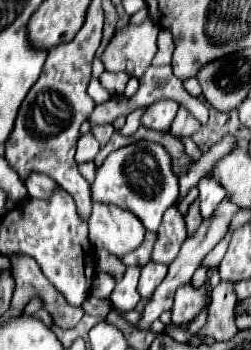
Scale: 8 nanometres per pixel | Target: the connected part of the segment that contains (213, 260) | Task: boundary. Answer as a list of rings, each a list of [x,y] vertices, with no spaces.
[[[228,230],[226,232],[226,236],[222,238],[222,242],[204,258],[204,262],[202,264],[206,264],[206,266],[218,266],[220,262],[222,262],[222,258],[224,258],[224,254],[226,254],[226,250],[228,250],[228,244],[230,244],[230,238],[232,238],[232,232]]]

